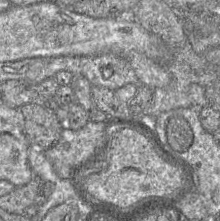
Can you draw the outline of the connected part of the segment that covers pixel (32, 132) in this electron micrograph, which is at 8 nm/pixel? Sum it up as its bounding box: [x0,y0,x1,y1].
[20,103,64,151]

